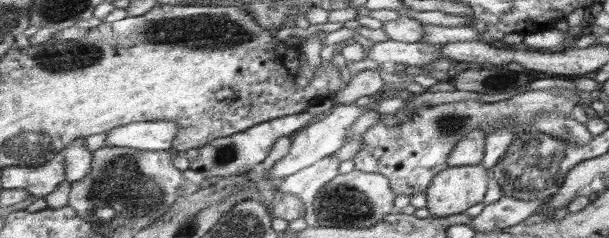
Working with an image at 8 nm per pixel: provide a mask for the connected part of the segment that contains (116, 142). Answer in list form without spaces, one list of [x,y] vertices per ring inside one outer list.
[[[139,121],[107,132],[103,148],[139,148],[147,151],[168,151],[178,137],[180,124],[173,121]]]

